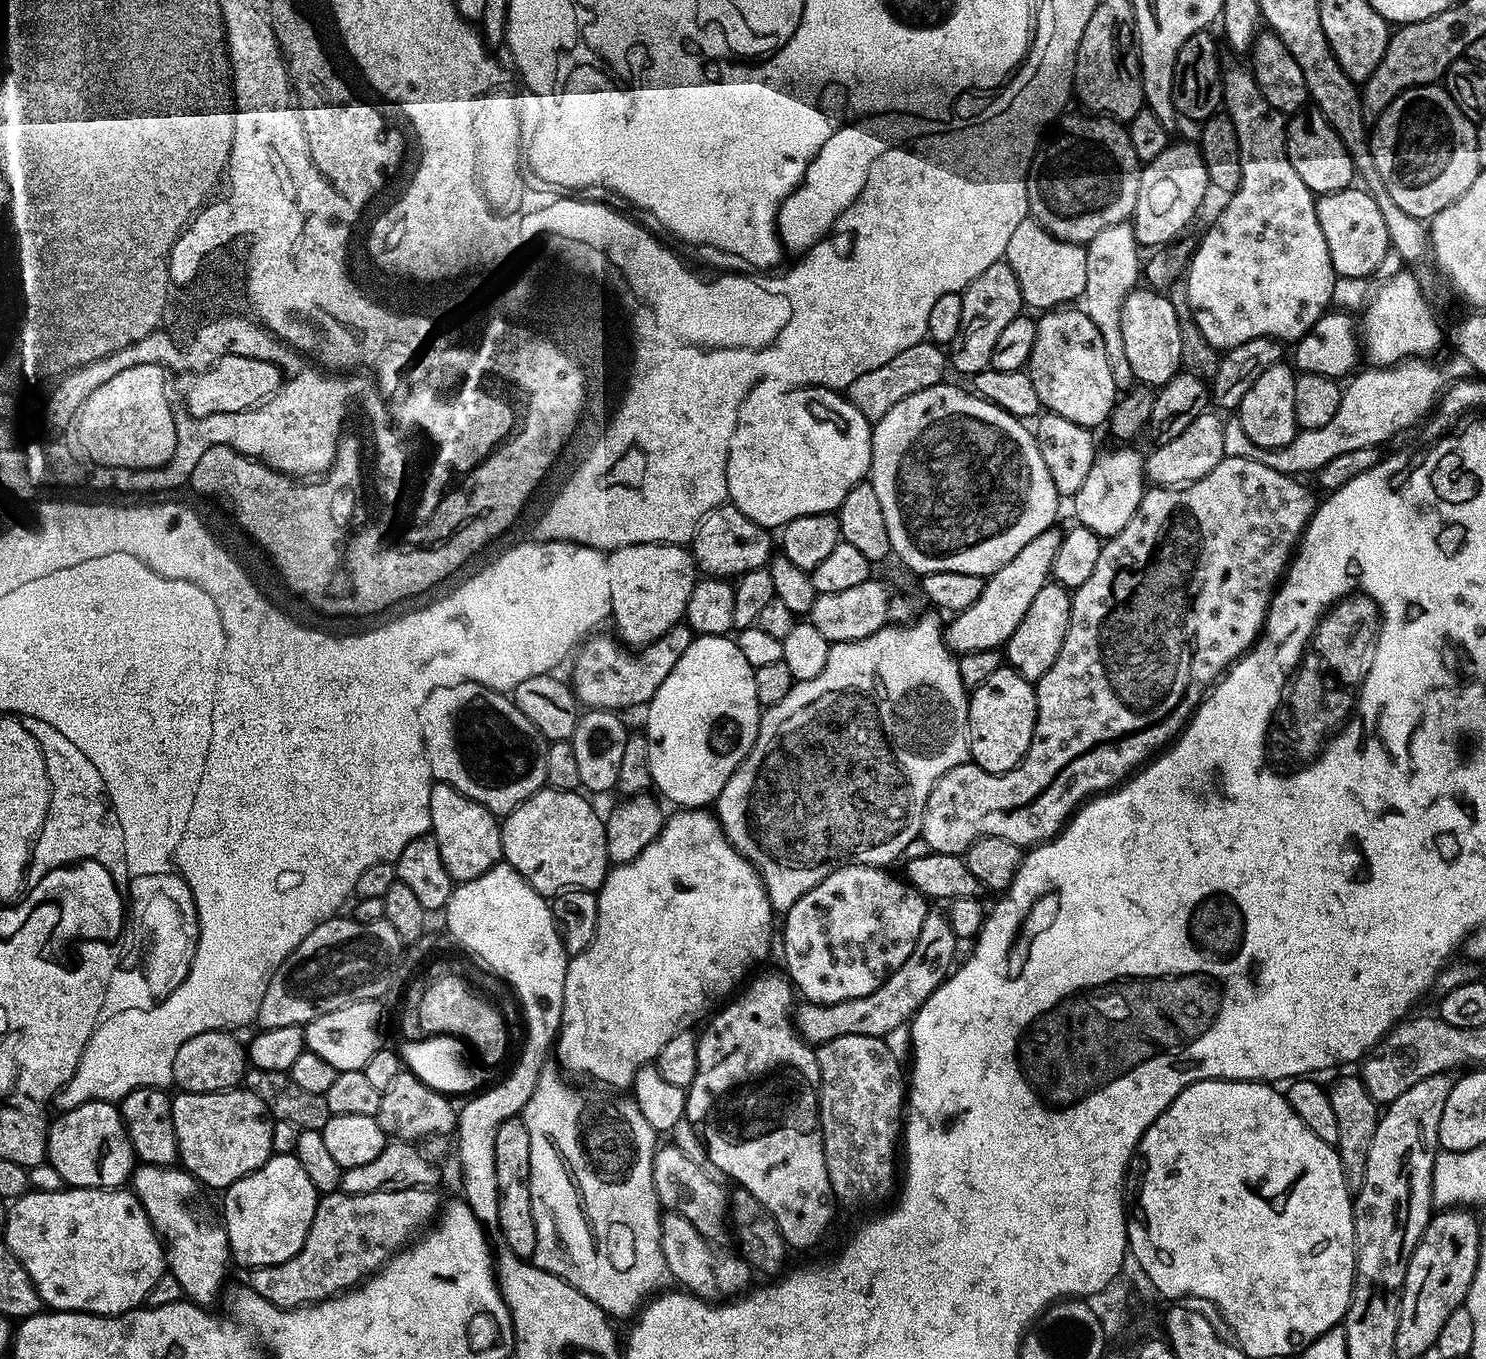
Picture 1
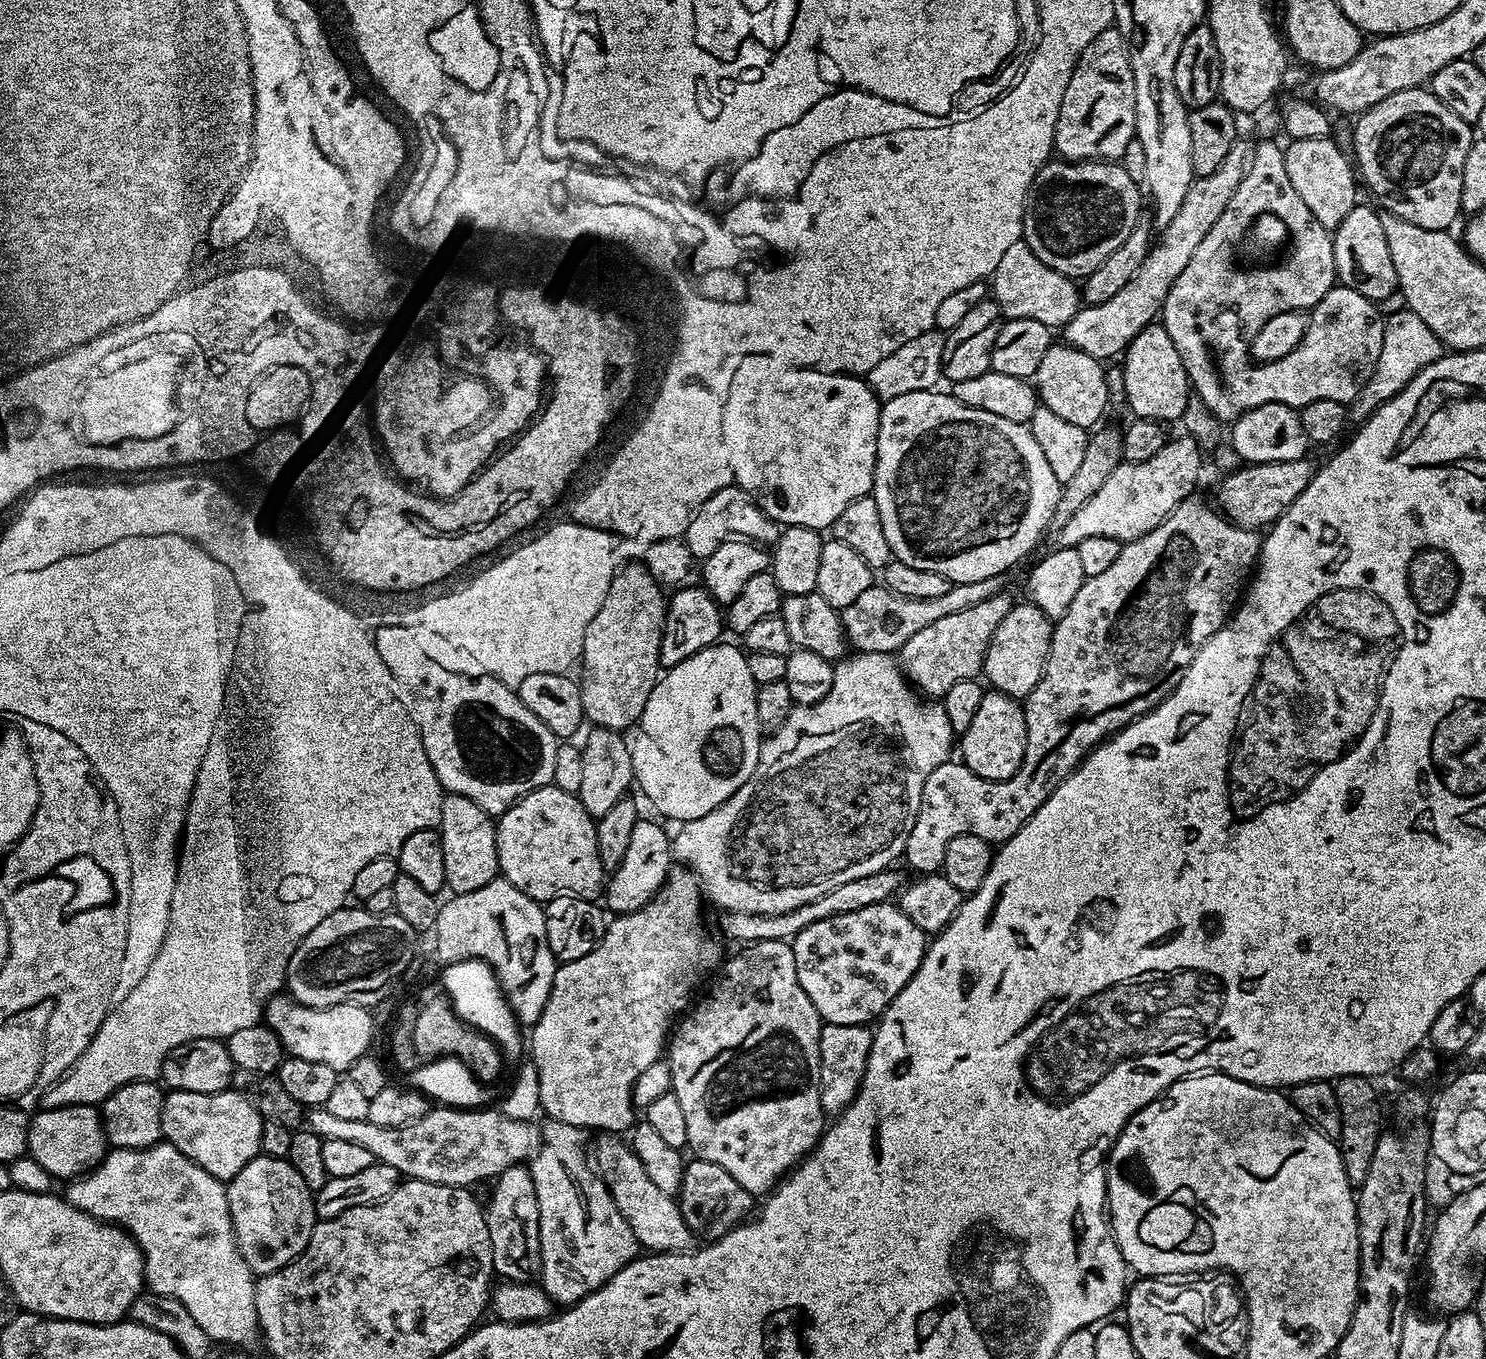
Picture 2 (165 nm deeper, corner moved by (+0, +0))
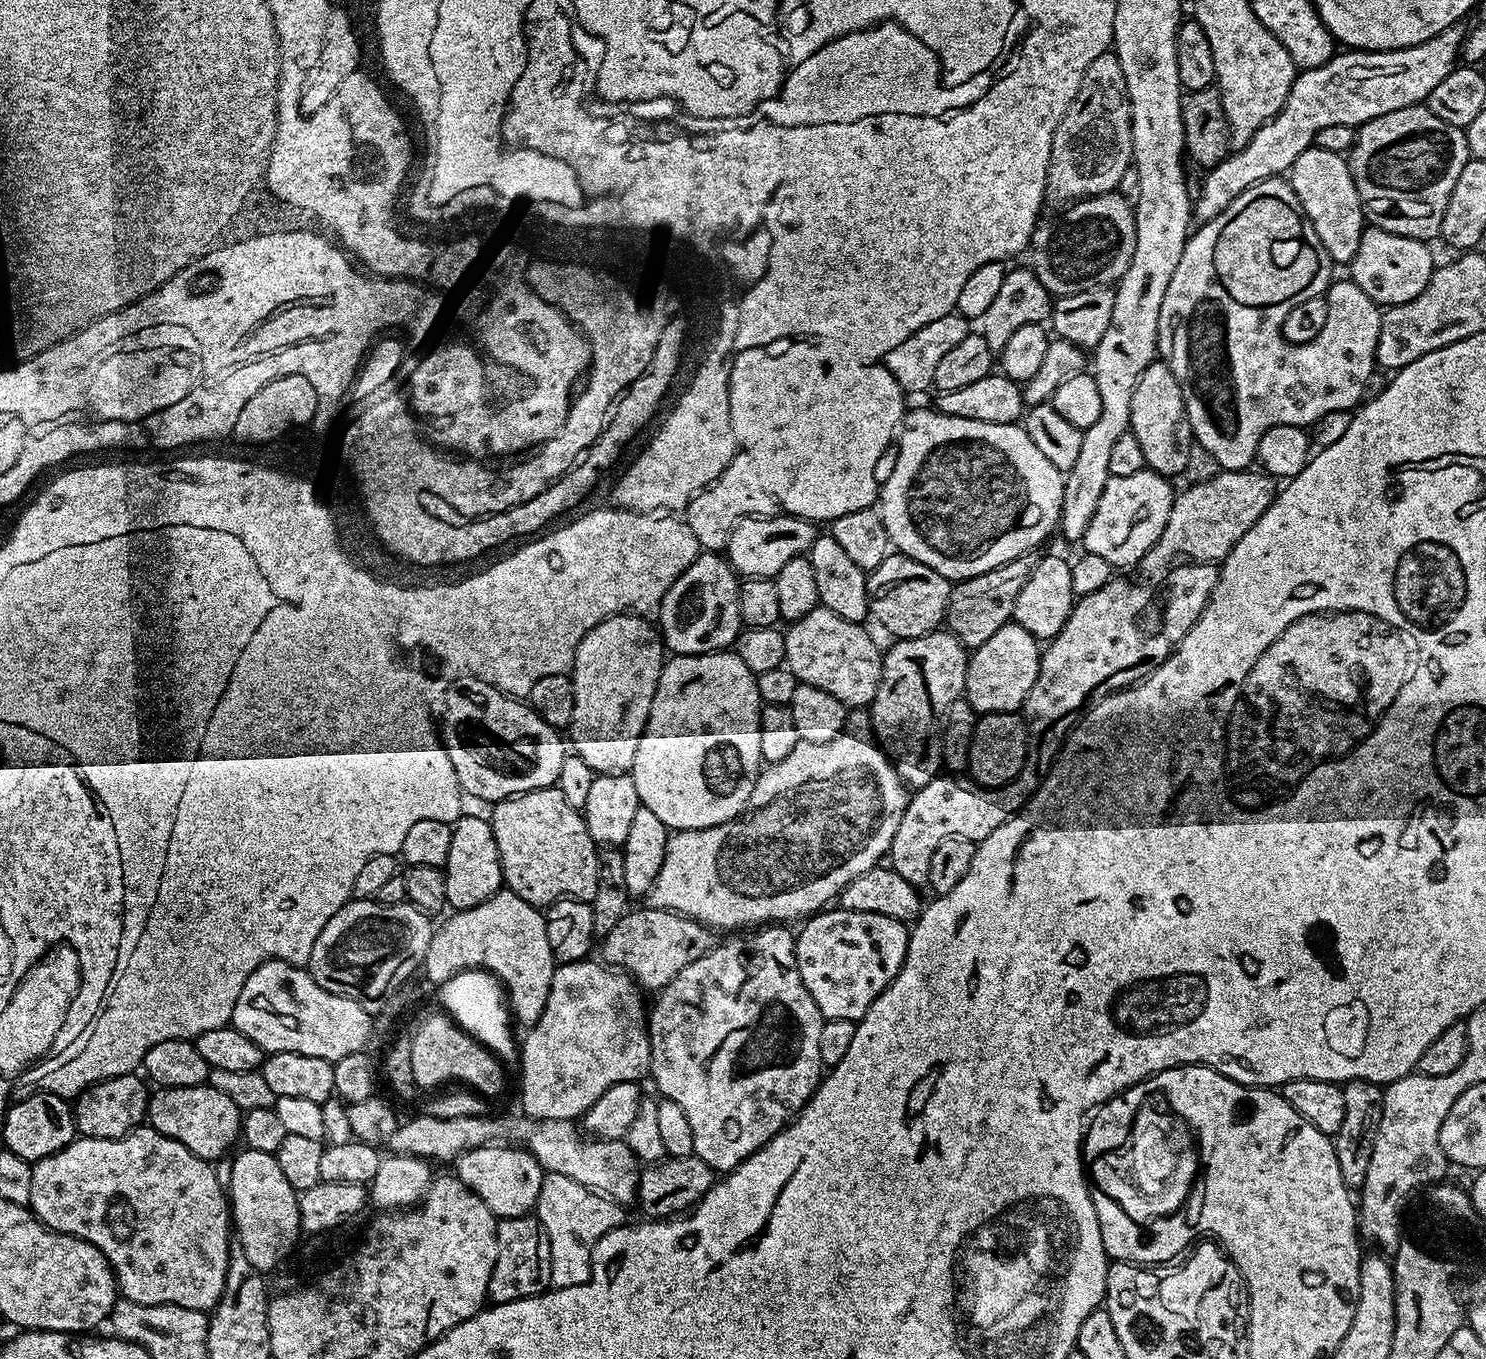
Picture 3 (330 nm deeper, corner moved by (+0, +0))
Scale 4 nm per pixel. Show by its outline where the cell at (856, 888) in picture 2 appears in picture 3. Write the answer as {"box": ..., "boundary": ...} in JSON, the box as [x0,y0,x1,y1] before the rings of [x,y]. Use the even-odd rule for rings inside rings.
{"box":[601,907,718,990],"boundary":[[[643,907],[629,910],[602,938],[601,959],[607,965],[626,971],[641,989],[663,990],[686,966],[715,948],[718,937],[709,925],[691,916],[667,908]]]}

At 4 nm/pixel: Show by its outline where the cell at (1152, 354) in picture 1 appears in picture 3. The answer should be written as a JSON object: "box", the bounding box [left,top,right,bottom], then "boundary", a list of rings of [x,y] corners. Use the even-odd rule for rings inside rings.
{"box":[1130,362,1194,478],"boundary":[[[1154,362],[1142,370],[1138,386],[1134,386],[1134,398],[1130,398],[1130,431],[1138,438],[1144,463],[1151,471],[1169,478],[1184,473],[1194,437],[1182,386],[1167,362]]]}

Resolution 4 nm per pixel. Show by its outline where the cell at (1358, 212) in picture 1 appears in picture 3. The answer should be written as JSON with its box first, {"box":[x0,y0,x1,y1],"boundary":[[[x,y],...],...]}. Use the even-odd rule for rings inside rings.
{"box":[1350,226,1434,306],"boundary":[[[1375,226],[1365,227],[1358,250],[1350,265],[1350,279],[1369,295],[1376,305],[1391,306],[1411,302],[1426,290],[1434,271],[1432,252],[1423,240],[1390,234]]]}

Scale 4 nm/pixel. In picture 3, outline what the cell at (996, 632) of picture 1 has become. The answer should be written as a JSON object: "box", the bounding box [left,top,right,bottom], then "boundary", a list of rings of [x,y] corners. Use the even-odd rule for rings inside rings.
{"box":[870,630,969,789],"boundary":[[[947,630],[927,632],[925,636],[897,639],[889,652],[885,651],[880,665],[880,685],[870,705],[872,724],[880,736],[897,740],[904,752],[894,756],[896,773],[909,789],[926,786],[938,775],[942,768],[942,721],[948,707],[965,695],[964,683],[968,677],[969,649],[961,644],[957,636]]]}

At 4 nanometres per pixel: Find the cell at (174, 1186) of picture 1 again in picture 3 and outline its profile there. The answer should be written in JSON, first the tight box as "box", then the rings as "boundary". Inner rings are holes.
{"box":[30,1126,230,1313],"boundary":[[[141,1126],[126,1134],[122,1138],[90,1138],[80,1136],[71,1140],[62,1150],[58,1150],[52,1156],[47,1156],[32,1164],[32,1177],[34,1183],[30,1189],[30,1207],[36,1213],[37,1218],[52,1228],[55,1232],[71,1234],[98,1246],[102,1254],[107,1258],[108,1265],[116,1273],[116,1287],[119,1295],[130,1302],[142,1304],[177,1304],[180,1307],[188,1307],[205,1313],[211,1313],[216,1307],[216,1303],[222,1298],[224,1287],[226,1286],[226,1276],[228,1274],[228,1249],[230,1247],[230,1201],[225,1189],[220,1187],[218,1179],[215,1178],[214,1167],[209,1161],[198,1158],[182,1142],[174,1138],[166,1138],[158,1130],[150,1126]]]}

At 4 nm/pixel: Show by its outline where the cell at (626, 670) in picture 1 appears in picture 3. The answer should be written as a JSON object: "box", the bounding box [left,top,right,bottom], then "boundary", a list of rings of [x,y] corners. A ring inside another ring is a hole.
{"box":[658,551,742,656],"boundary":[[[701,551],[696,561],[666,590],[658,609],[658,631],[664,647],[678,656],[731,649],[742,631],[740,586],[735,570],[723,555]]]}

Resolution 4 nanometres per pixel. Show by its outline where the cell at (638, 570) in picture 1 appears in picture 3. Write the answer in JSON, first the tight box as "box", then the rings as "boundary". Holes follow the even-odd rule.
{"box":[570,614,666,774],"boundary":[[[640,614],[611,616],[593,626],[576,647],[576,658],[570,669],[574,694],[570,732],[572,744],[576,747],[573,748],[575,755],[580,756],[596,774],[624,774],[631,769],[654,702],[660,671],[666,663],[666,649],[659,631],[644,620],[647,619]]]}

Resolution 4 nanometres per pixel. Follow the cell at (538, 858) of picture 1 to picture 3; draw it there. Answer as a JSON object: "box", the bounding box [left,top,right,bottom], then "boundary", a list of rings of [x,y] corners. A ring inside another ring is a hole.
{"box":[490,787,598,906],"boundary":[[[559,787],[539,788],[520,796],[499,801],[490,815],[494,842],[500,855],[500,870],[507,891],[518,894],[528,904],[551,906],[558,900],[571,898],[591,902],[598,890],[598,845],[590,838],[583,815],[566,802]]]}

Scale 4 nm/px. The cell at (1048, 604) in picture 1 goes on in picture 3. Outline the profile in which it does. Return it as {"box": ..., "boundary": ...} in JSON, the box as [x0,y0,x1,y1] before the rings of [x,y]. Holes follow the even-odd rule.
{"box":[964,623,1042,714],"boundary":[[[1016,623],[1004,624],[998,634],[992,635],[987,642],[982,642],[982,646],[974,649],[968,657],[968,677],[964,690],[968,703],[977,714],[1019,713],[1038,678],[1042,655],[1041,641],[1034,635],[1031,627],[1023,628]]]}

